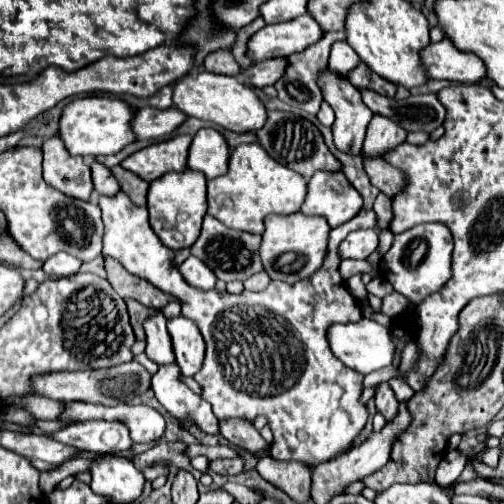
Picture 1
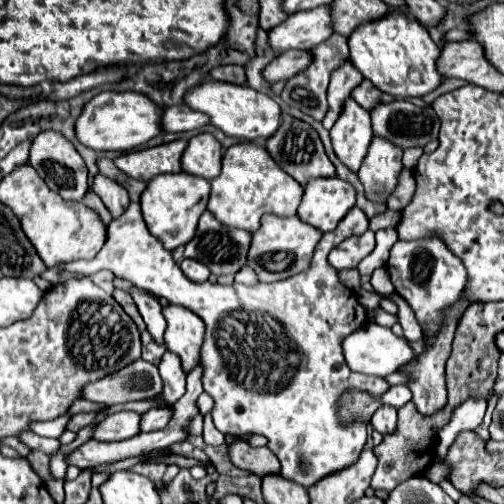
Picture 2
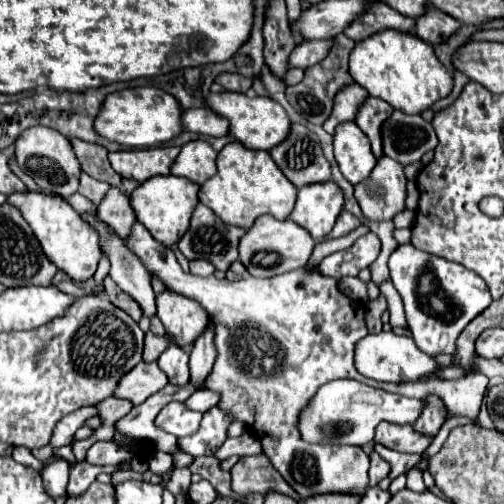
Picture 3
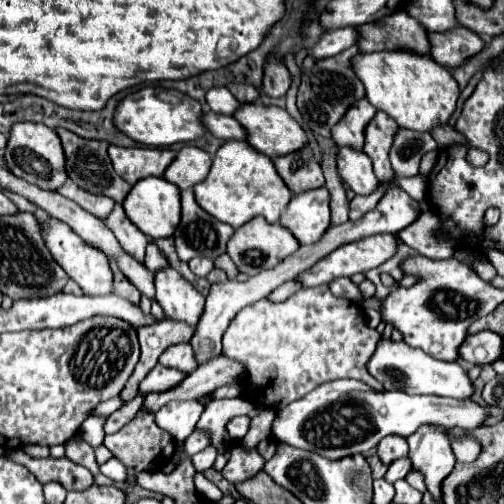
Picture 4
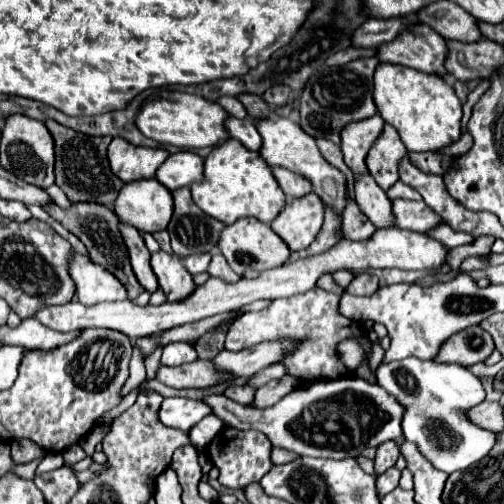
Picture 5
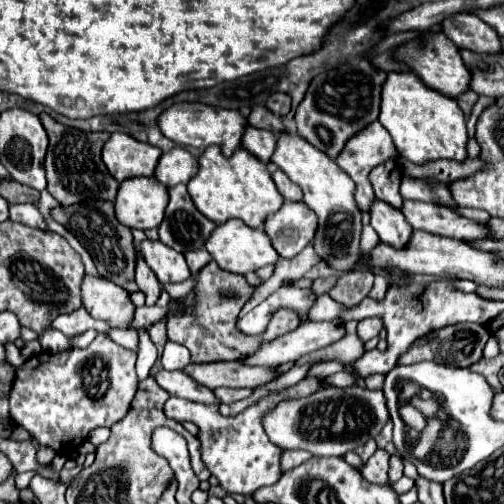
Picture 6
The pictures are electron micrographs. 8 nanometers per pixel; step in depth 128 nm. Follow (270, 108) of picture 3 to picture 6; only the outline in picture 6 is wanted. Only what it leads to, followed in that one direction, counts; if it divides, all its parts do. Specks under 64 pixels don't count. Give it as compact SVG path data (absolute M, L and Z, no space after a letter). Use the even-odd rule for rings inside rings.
M278 132L276 136L276 150L272 154L272 164L288 174L292 182L296 182L304 190L304 202L316 212L318 216L318 230L316 230L316 252L330 262L336 270L348 270L356 262L360 262L360 232L362 220L360 210L354 202L354 182L352 178L324 152L314 148L310 142L302 140L296 132Z

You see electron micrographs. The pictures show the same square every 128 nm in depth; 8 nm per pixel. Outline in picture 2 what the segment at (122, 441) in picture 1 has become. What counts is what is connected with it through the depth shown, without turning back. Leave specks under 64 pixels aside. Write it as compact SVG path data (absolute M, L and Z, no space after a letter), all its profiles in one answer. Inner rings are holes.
M128 410L112 412L94 426L92 440L100 440L100 442L128 440L140 432L138 426L140 426L140 414Z

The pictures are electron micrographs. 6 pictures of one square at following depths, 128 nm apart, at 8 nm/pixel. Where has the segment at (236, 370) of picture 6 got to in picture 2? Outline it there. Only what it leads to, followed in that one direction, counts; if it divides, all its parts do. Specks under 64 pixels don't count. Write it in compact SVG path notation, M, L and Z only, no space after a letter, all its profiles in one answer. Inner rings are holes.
M136 360L120 372L86 384L80 396L102 406L114 406L132 400L150 400L160 396L160 374L154 364Z

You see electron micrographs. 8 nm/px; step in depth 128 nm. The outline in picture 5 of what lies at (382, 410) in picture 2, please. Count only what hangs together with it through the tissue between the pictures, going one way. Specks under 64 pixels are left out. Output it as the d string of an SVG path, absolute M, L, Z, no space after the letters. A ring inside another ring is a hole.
M388 440L388 442L380 444L380 448L376 452L376 458L374 458L374 462L376 462L376 474L382 474L388 468L392 468L396 464L398 456L400 456L400 448L398 448L396 442Z

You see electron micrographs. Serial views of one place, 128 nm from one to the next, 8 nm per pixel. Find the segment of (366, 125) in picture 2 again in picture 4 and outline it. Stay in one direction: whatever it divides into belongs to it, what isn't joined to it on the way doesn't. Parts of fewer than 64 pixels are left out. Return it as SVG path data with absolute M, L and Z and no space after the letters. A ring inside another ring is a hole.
M342 146L338 150L338 172L356 194L370 194L378 188L378 180L372 170L372 160L362 150Z

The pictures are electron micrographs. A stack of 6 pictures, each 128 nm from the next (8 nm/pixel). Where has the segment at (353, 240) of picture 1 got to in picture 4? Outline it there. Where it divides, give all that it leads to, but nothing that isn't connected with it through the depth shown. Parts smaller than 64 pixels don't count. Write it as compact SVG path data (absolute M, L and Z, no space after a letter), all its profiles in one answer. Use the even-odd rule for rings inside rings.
M394 234L366 236L362 240L344 244L344 248L336 248L336 252L330 252L324 260L316 262L314 268L302 272L298 280L302 282L302 286L330 284L338 276L368 272L386 262L394 252L396 252Z

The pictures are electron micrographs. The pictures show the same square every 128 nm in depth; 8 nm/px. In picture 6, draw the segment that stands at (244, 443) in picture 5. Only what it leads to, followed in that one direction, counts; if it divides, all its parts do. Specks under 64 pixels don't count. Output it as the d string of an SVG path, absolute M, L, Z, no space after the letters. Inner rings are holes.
M304 378L302 382L298 382L296 386L270 396L262 402L258 402L258 406L252 406L248 410L244 410L238 416L232 418L224 418L216 406L206 406L206 404L196 404L190 400L180 400L176 396L168 398L164 404L164 412L168 418L190 418L196 426L200 426L200 450L202 450L202 460L208 466L208 470L212 472L214 478L218 478L220 486L224 490L228 490L230 494L238 492L238 494L254 494L260 486L268 486L274 484L282 472L280 472L280 448L276 444L272 444L262 428L262 416L264 412L268 412L270 408L274 408L280 400L292 396L306 396L312 394L316 388L324 388L328 386L324 380L310 380ZM254 442L254 448L248 448L248 444Z

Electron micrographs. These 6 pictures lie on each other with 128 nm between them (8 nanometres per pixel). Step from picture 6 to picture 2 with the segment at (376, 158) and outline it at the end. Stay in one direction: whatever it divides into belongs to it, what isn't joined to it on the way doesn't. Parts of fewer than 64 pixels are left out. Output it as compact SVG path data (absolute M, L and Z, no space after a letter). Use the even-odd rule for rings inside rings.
M342 64L332 72L330 88L328 88L328 112L322 120L326 130L330 130L334 126L344 100L350 96L352 88L356 84L360 84L360 80L362 80L362 74L354 64Z

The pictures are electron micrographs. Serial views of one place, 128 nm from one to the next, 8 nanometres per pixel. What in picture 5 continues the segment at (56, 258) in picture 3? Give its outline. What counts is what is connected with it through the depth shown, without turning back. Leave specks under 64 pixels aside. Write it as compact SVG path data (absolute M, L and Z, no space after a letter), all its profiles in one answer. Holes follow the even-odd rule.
M72 252L68 272L76 284L78 300L86 306L126 298L126 290L118 278L80 252Z

